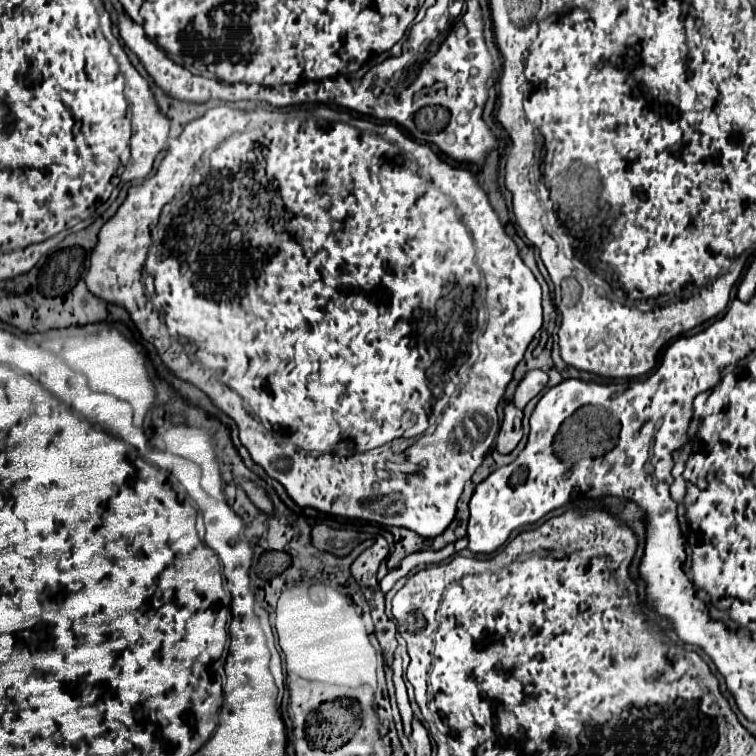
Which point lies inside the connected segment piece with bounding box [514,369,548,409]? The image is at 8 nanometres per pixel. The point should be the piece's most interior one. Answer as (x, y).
(534, 381)

